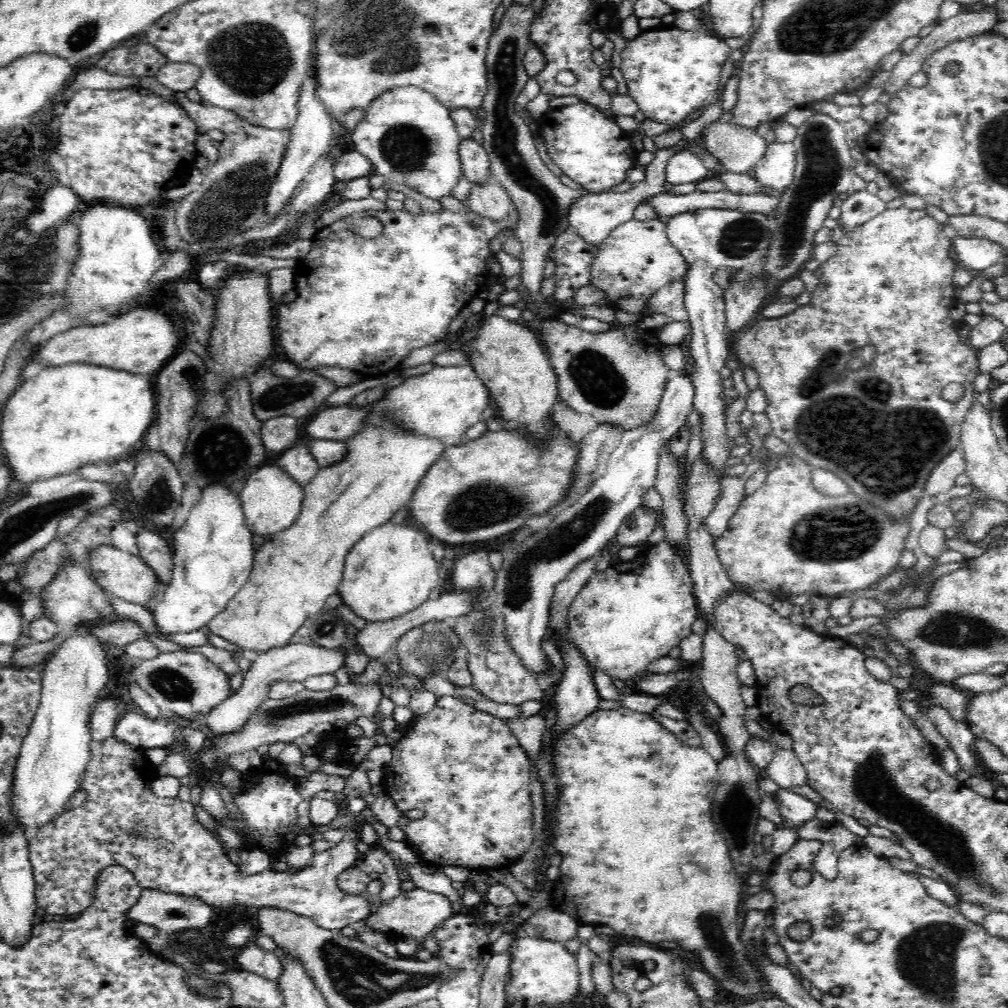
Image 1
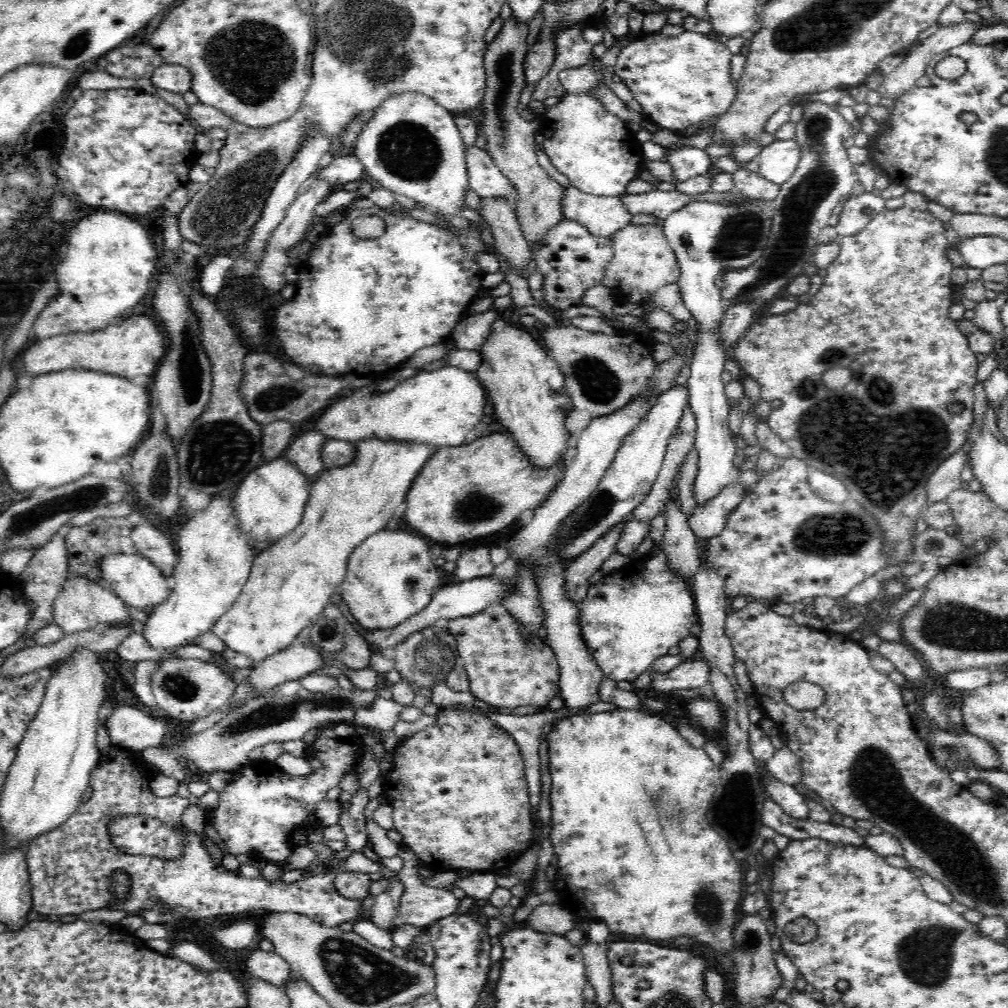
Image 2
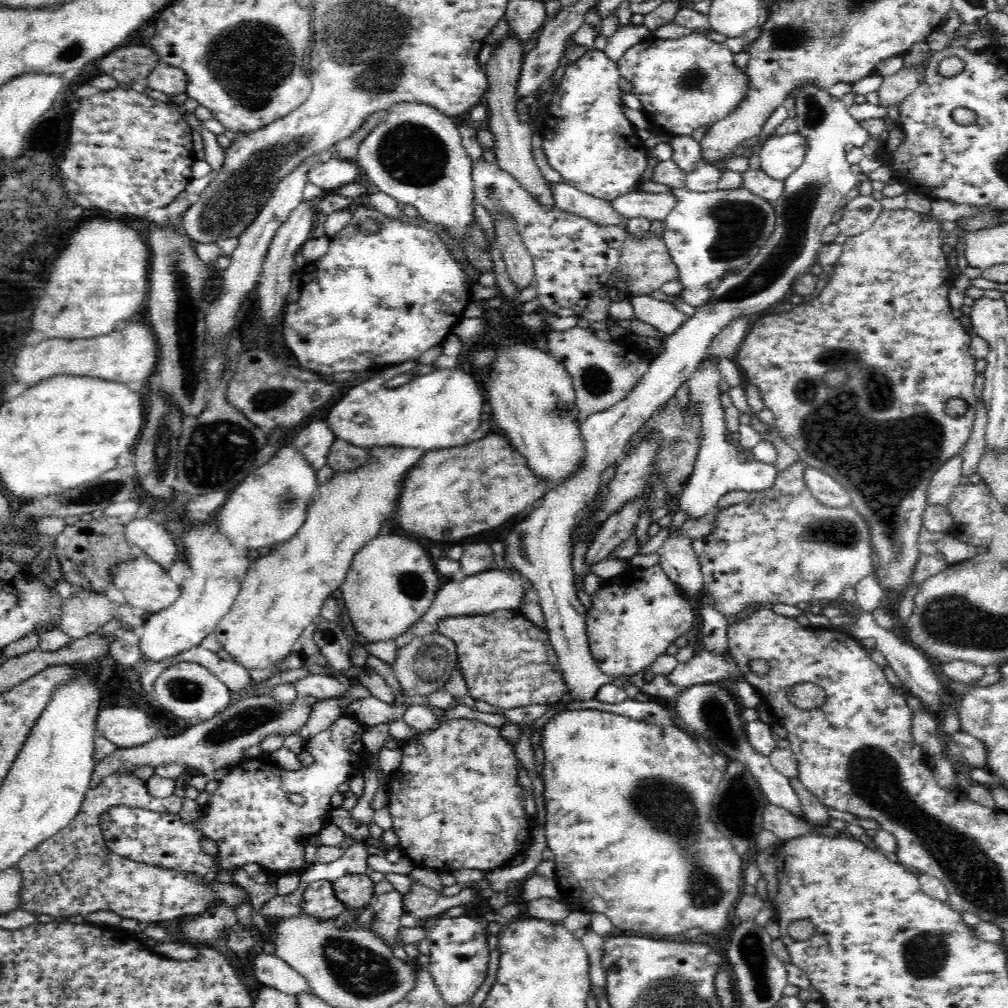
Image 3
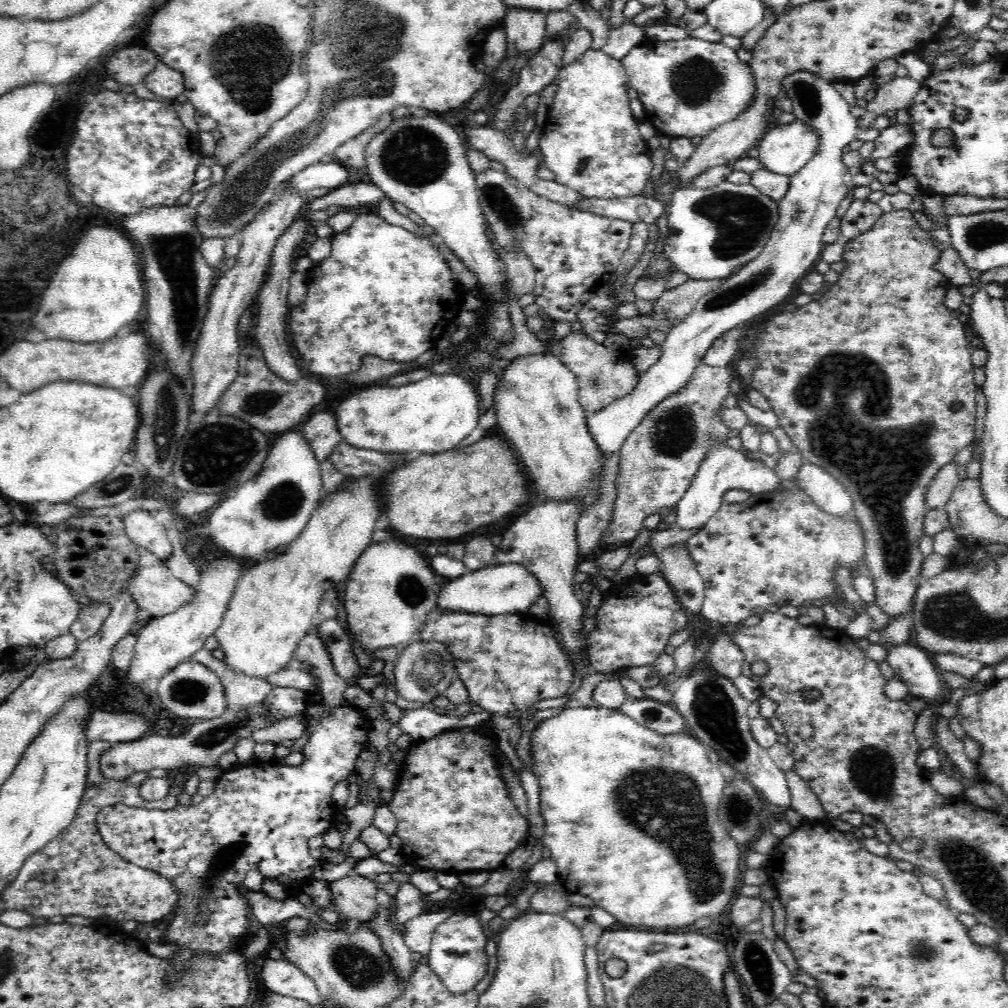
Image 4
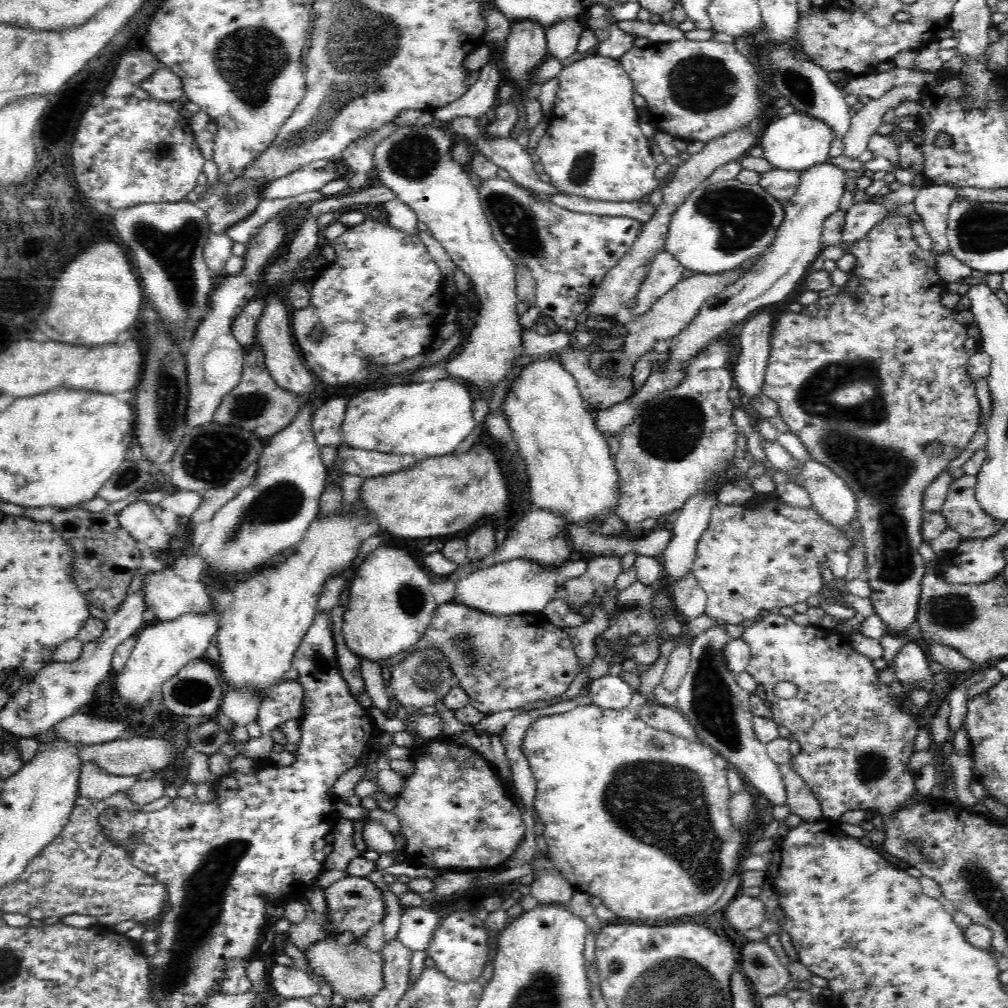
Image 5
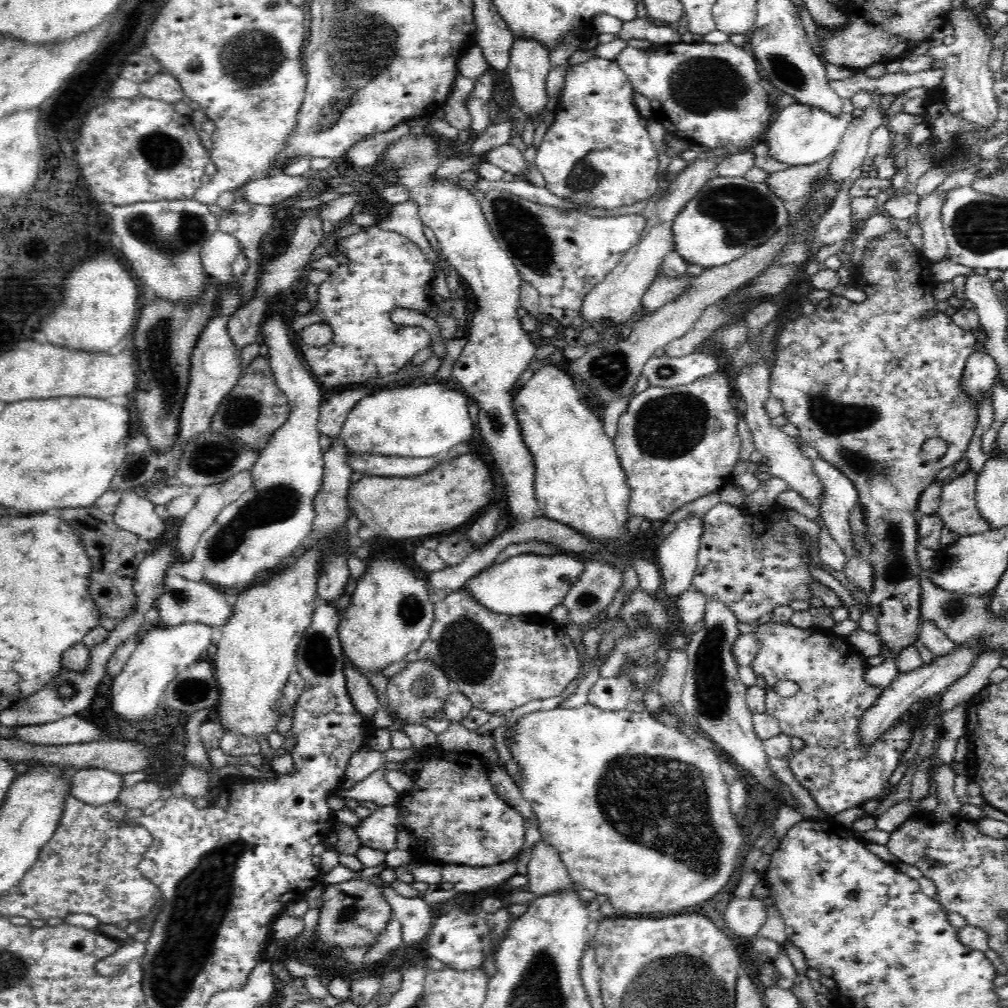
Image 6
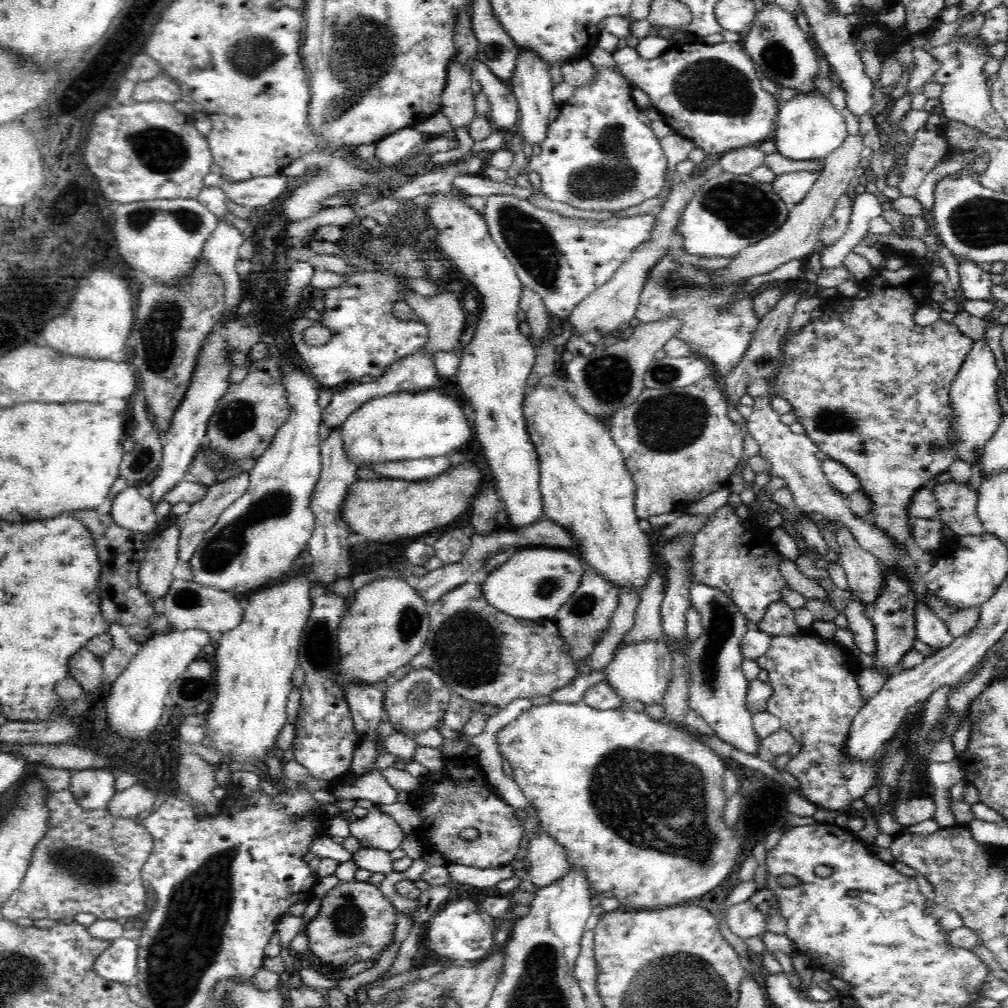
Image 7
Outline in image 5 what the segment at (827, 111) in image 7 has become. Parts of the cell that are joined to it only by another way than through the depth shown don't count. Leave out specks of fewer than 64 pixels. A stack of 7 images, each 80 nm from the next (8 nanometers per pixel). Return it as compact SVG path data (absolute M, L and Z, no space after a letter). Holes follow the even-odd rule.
M795 109L793 113L782 118L777 117L766 126L762 130L758 145L763 148L763 156L774 165L774 168L804 171L829 158L828 150L832 146L832 138L834 131L828 123Z

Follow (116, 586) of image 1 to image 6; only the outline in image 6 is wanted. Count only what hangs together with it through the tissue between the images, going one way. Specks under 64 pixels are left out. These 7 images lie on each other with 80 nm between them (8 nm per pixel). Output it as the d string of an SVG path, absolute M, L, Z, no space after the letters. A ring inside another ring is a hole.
M169 573L164 580L164 586L162 586L162 594L158 594L158 602L154 602L154 606L158 609L163 626L201 622L206 626L218 629L220 626L224 626L234 614L234 609L226 601L224 593L218 592L212 585L202 581L192 582Z

